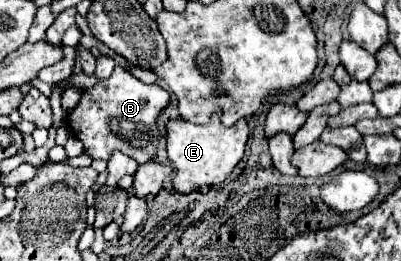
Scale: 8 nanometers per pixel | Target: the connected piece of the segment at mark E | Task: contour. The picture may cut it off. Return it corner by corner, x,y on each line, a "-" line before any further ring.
215,112
211,116
211,122
205,126
199,126
187,120
167,122
167,156
175,164
173,188
181,194
189,194
203,186
221,184
241,162
247,140
249,140
247,120
243,118
231,128
227,128
221,122
221,112

